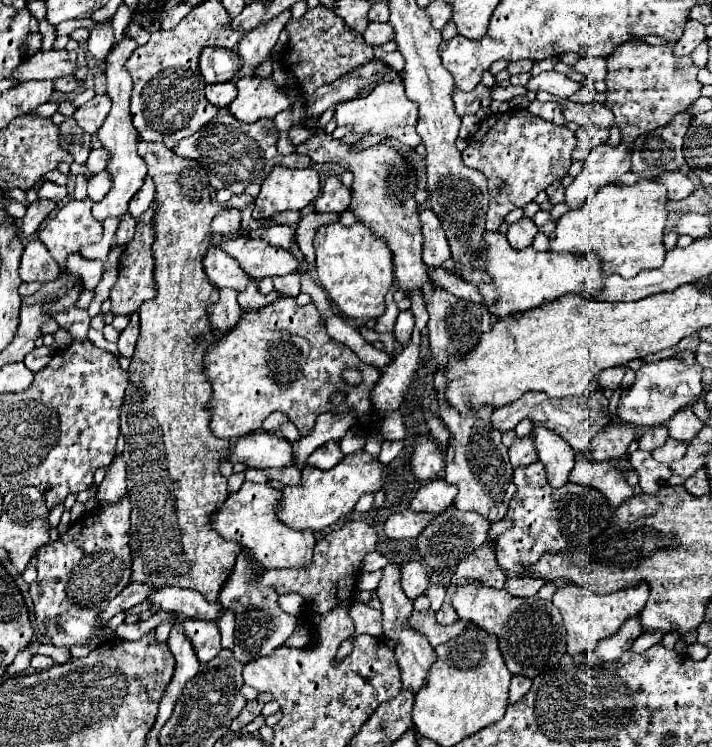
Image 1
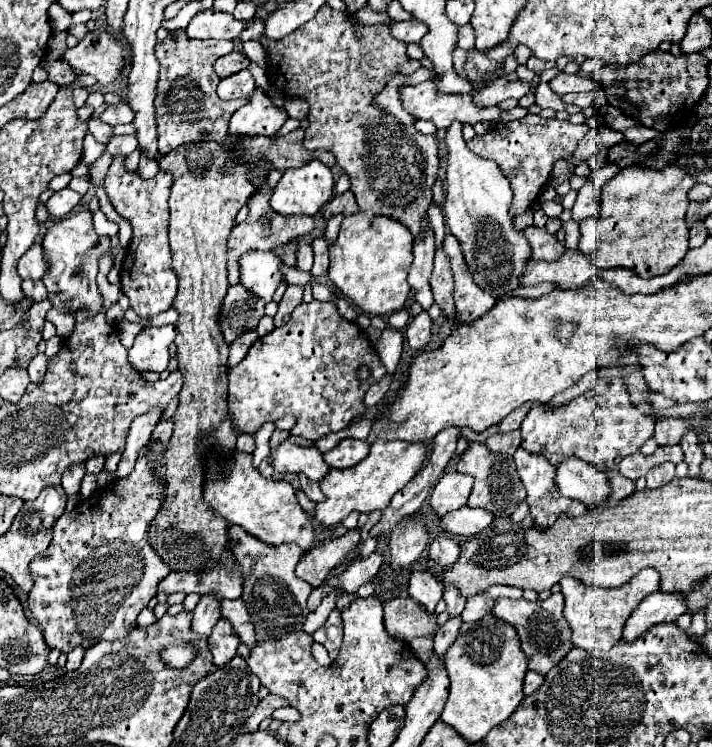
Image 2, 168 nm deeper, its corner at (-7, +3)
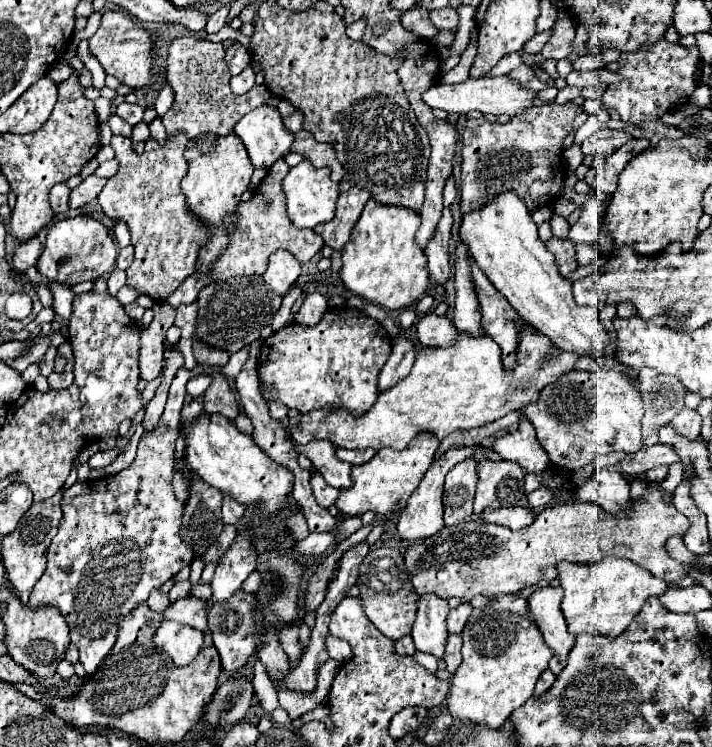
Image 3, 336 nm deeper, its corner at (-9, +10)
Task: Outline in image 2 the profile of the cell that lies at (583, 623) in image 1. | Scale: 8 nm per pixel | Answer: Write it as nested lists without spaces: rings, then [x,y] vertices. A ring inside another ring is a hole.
[[[652,568],[640,570],[636,576],[632,576],[626,584],[620,588],[600,588],[600,586],[588,586],[572,576],[564,576],[560,580],[562,594],[564,594],[564,618],[572,630],[572,642],[578,648],[598,652],[598,650],[610,650],[616,642],[622,638],[622,630],[626,626],[626,620],[630,614],[638,608],[638,604],[652,592],[660,590],[660,574]]]

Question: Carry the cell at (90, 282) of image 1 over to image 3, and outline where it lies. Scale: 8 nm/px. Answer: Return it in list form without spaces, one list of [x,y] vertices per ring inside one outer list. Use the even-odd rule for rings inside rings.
[[[120,269],[112,271],[112,275],[110,275],[110,279],[108,279],[110,295],[116,295],[116,293],[118,293],[118,289],[120,289],[120,287],[124,287],[124,285],[126,285],[126,273],[124,273],[124,271],[120,271]]]

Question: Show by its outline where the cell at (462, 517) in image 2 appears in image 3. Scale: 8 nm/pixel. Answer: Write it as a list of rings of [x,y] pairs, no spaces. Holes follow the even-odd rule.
[[[512,507],[512,509],[484,509],[478,515],[484,523],[494,523],[494,525],[506,525],[510,529],[522,529],[534,521],[534,513],[526,507]]]

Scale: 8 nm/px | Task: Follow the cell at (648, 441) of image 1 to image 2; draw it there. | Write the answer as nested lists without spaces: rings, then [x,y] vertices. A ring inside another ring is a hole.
[[[662,418],[656,422],[654,438],[660,446],[674,446],[680,444],[686,430],[690,430],[690,426],[682,418]]]

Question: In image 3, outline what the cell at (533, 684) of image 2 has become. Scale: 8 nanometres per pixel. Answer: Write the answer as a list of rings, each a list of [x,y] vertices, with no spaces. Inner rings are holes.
[[[544,669],[542,677],[540,677],[540,679],[538,679],[538,683],[536,683],[534,695],[536,695],[536,697],[540,697],[542,693],[546,693],[546,691],[550,689],[550,685],[554,683],[554,679],[556,679],[556,675],[554,675],[554,673],[550,673],[550,669]]]

